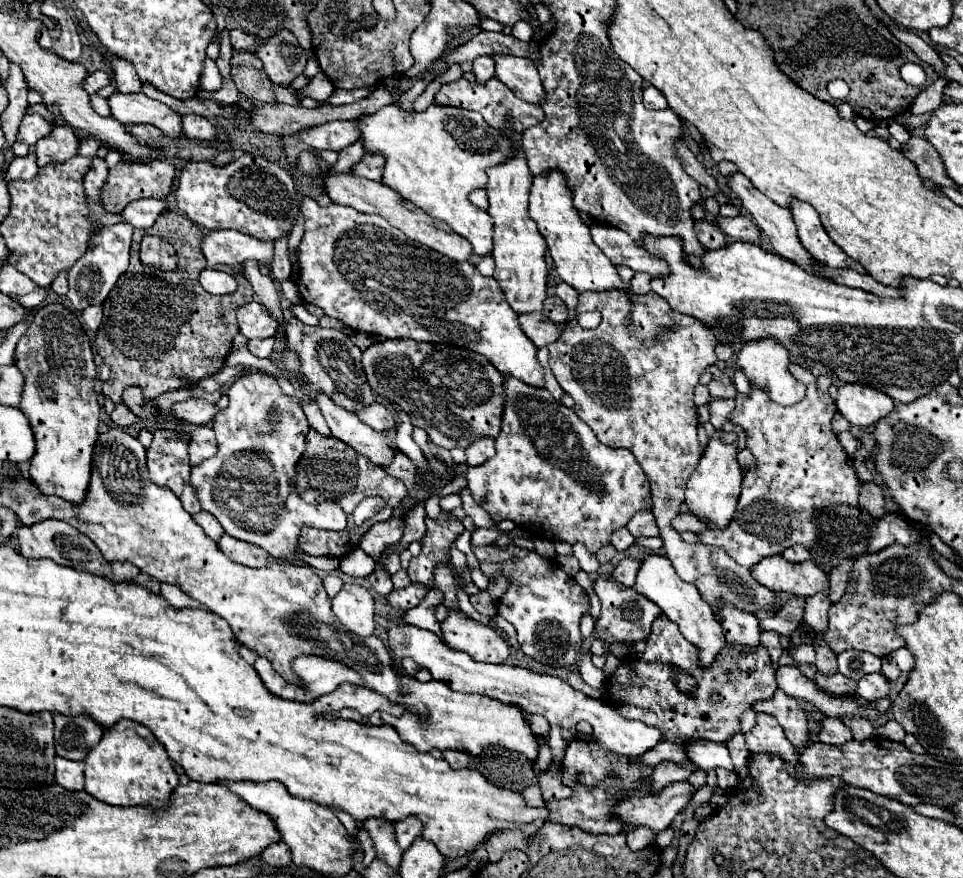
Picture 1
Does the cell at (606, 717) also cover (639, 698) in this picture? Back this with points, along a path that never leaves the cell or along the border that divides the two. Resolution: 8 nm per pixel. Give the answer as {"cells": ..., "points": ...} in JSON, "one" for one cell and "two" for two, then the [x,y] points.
{"cells":"two","points":[[604,700],[622,717],[641,721],[650,727],[659,729],[661,732]]}

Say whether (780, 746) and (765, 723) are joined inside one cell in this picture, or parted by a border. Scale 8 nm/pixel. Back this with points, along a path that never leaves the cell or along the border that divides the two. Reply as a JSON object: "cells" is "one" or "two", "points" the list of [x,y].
{"cells":"one","points":[[772,735]]}

